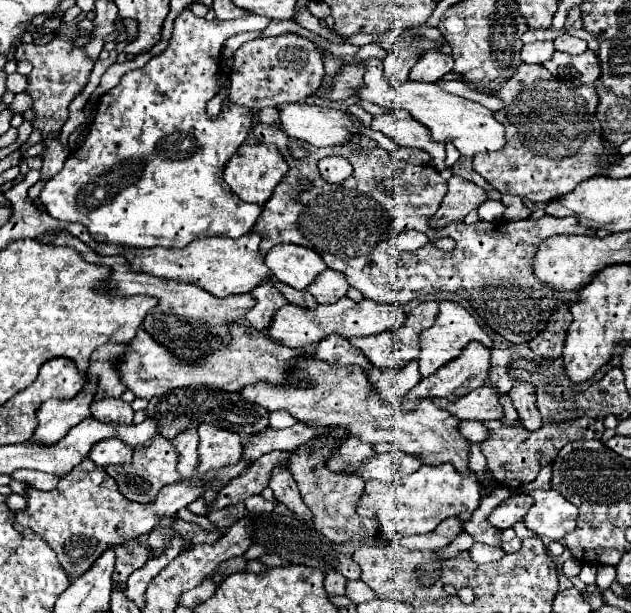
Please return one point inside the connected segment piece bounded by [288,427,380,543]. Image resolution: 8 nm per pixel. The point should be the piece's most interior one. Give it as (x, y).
(332, 497)

